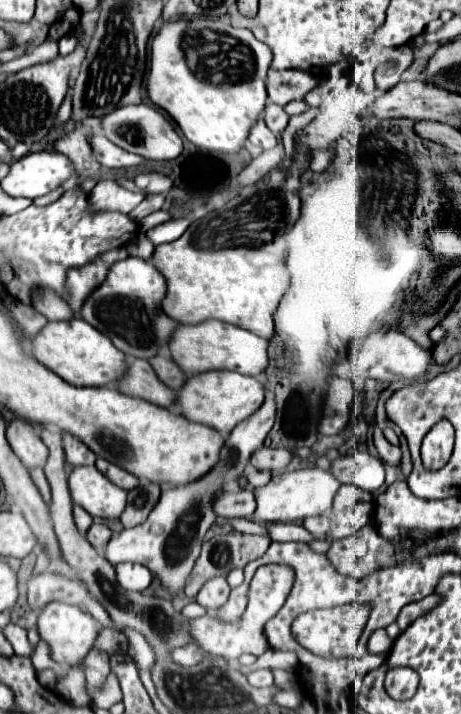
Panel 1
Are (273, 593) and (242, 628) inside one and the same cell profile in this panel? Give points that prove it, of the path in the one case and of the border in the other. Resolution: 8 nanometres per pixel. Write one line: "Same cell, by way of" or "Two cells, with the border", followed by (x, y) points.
Same cell, by way of (271, 601)

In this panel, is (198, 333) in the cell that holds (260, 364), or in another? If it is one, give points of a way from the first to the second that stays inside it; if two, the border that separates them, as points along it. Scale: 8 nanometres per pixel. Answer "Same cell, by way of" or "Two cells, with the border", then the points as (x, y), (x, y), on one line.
Same cell, by way of (222, 343)

